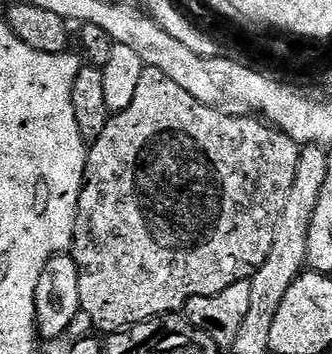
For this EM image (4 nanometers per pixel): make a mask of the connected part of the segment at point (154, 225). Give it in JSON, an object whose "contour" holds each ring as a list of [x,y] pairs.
{"contour":[[[146,67],[140,77],[140,85],[136,85],[136,97],[132,97],[132,105],[128,105],[128,109],[111,114],[104,133],[100,133],[98,140],[88,147],[86,172],[78,198],[72,244],[80,285],[81,314],[87,315],[102,333],[125,331],[128,327],[134,327],[149,319],[157,319],[160,315],[181,312],[192,297],[215,295],[220,293],[220,289],[228,289],[228,285],[249,280],[258,267],[264,265],[272,249],[276,225],[280,221],[280,213],[284,213],[284,201],[288,201],[288,189],[292,189],[292,181],[296,181],[299,150],[299,144],[294,143],[283,131],[273,127],[265,119],[251,114],[231,115],[216,107],[204,105],[196,101],[196,97],[180,89],[176,81],[164,77],[160,69]]]}

